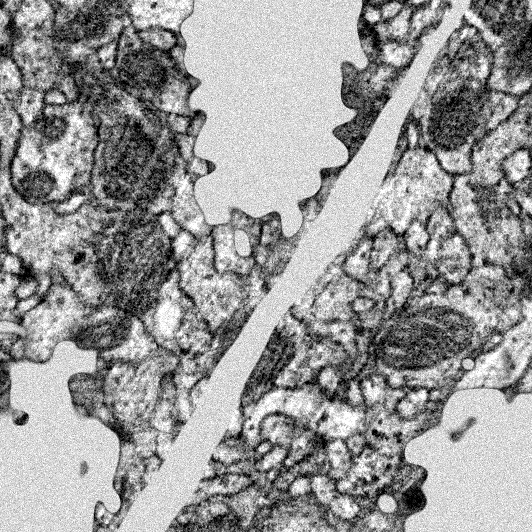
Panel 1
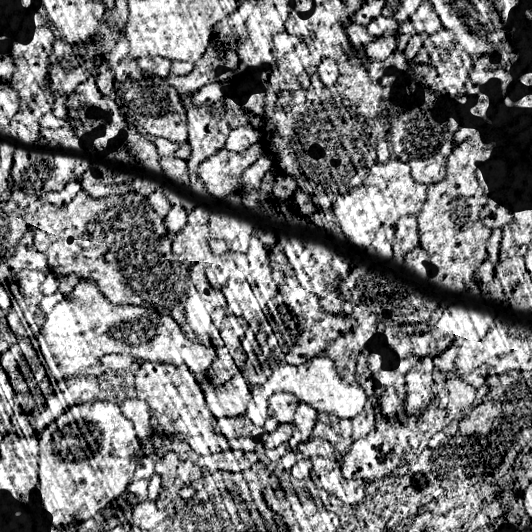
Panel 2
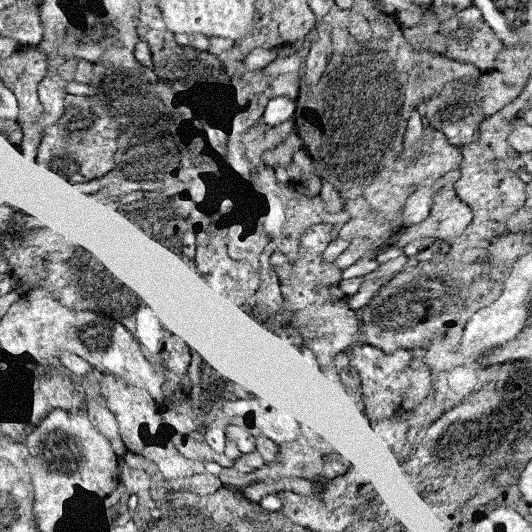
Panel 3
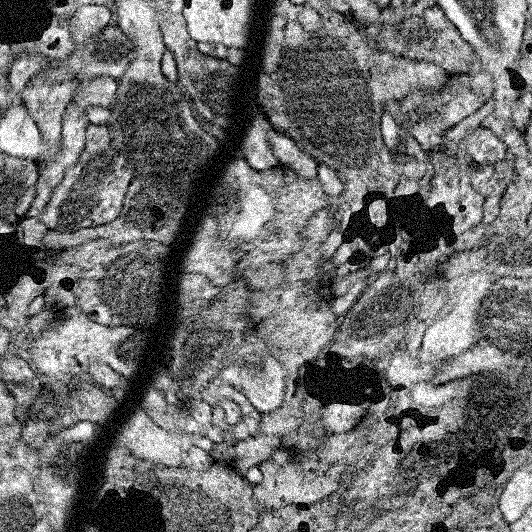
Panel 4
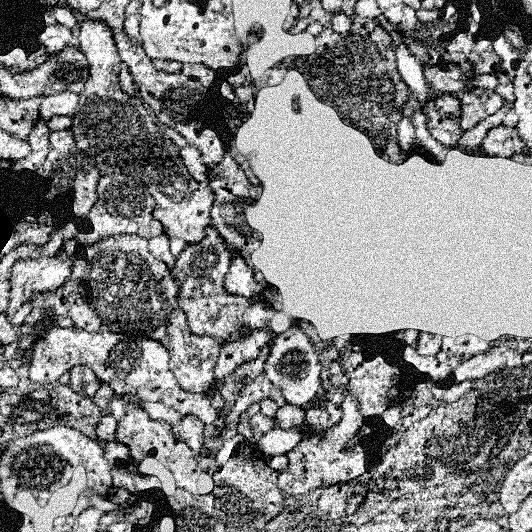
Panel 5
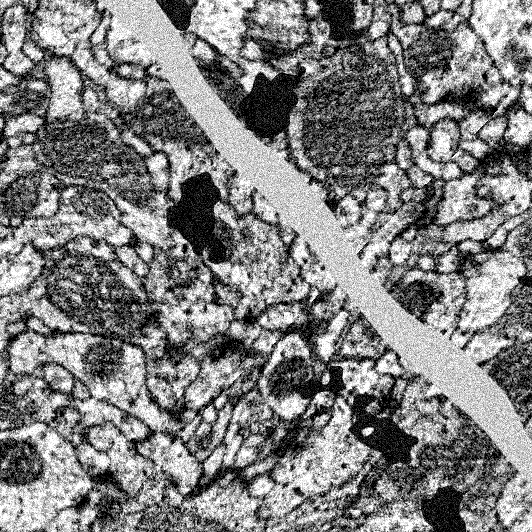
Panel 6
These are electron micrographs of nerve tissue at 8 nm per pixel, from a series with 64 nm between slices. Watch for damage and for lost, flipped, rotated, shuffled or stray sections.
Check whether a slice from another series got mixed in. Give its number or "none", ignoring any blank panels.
none

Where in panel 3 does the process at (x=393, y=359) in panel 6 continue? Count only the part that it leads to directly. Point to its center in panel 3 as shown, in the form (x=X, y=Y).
(x=438, y=357)

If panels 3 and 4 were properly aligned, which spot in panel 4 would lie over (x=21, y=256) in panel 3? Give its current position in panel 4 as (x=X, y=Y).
(x=54, y=274)

